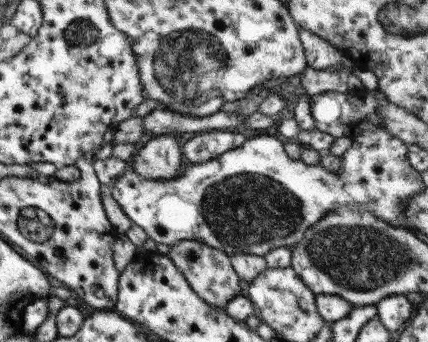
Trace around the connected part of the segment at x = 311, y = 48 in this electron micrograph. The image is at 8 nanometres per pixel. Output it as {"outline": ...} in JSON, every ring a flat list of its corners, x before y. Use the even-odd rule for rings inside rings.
{"outline":[[298,28,299,38,309,67,316,70,332,68,354,68,353,62,328,40,312,33,308,28]]}

